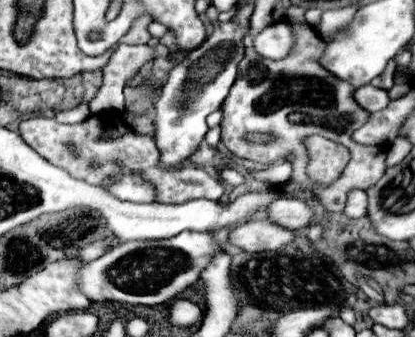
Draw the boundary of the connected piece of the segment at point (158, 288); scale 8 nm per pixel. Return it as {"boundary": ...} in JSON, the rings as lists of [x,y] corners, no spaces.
{"boundary":[[[182,232],[166,240],[122,242],[104,256],[82,266],[78,272],[78,288],[90,302],[126,302],[134,306],[166,304],[198,280],[218,246],[220,242],[202,232]]]}

